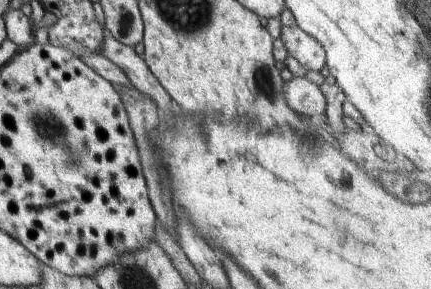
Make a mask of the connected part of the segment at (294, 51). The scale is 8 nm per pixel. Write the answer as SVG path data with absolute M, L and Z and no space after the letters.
M283 26L280 38L287 49L288 55L297 59L305 69L321 71L325 67L325 50L312 35L303 31L299 26Z

